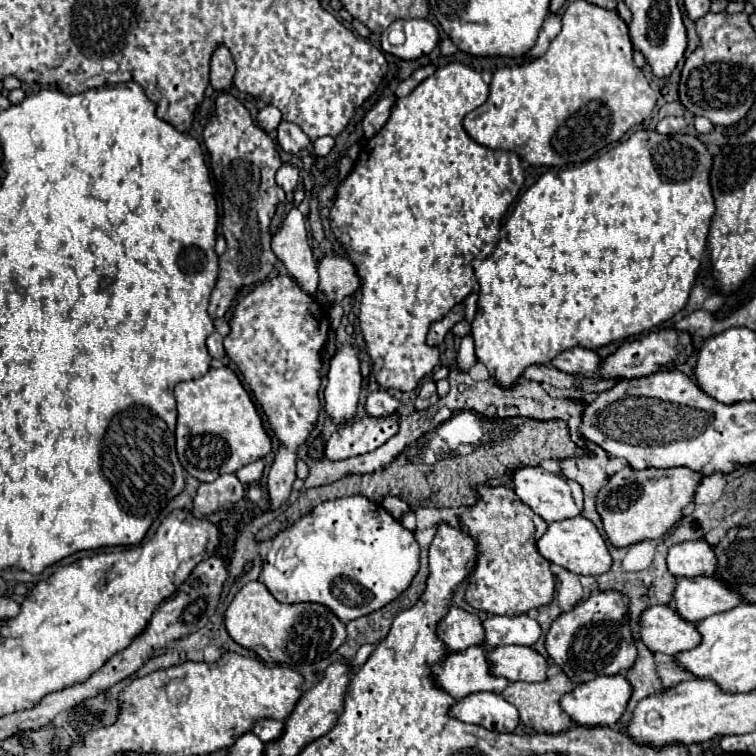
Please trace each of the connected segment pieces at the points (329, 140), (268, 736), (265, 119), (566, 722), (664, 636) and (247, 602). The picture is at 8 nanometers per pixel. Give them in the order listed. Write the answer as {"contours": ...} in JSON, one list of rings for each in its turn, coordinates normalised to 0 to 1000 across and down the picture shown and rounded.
{"contours":[[[[425,181],[425,184],[414,187],[414,200],[419,205],[433,205],[440,197],[440,192],[443,192],[443,184],[440,181]]],[[[345,951],[343,956],[337,956],[335,970],[348,980],[348,983],[358,983],[364,978],[369,978],[377,967],[377,956],[374,954],[364,954],[364,951]]],[[[361,139],[356,142],[348,142],[343,149],[340,149],[340,165],[353,173],[353,176],[361,176],[372,163],[372,147]]],[[[737,890],[716,903],[676,903],[663,919],[665,925],[671,925],[673,930],[679,930],[684,938],[687,938],[687,946],[689,946],[689,956],[694,962],[702,962],[708,964],[710,970],[726,970],[726,972],[734,972],[734,970],[745,970],[755,962],[755,948],[750,943],[745,943],[739,927],[745,919],[755,917],[761,909],[761,903],[747,893],[747,890]]],[[[885,800],[858,803],[848,813],[848,843],[866,864],[896,866],[927,851],[922,827],[898,816]]],[[[345,769],[327,771],[298,808],[300,837],[311,851],[335,861],[356,880],[411,880],[435,869],[456,848],[456,827],[419,798],[369,798]]]]}

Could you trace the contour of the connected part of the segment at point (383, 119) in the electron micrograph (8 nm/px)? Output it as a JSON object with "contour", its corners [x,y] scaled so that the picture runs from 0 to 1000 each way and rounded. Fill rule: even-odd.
{"contour":[[[507,128],[480,155],[480,176],[485,184],[491,184],[512,163],[517,152],[517,136],[520,136],[520,128]]]}

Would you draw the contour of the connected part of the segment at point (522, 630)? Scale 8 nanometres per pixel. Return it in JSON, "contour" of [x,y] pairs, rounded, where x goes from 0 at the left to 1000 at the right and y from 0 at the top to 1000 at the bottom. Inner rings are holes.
{"contour":[[[649,813],[639,821],[642,829],[642,851],[639,856],[657,856],[657,853],[708,853],[716,843],[716,829],[700,813]]]}

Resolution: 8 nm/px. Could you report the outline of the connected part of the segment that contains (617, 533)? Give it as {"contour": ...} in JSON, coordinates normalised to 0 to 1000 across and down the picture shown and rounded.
{"contour":[[[827,618],[806,631],[806,639],[790,655],[790,676],[798,687],[806,716],[813,724],[829,724],[851,713],[877,710],[903,684],[903,673],[917,663],[927,631],[927,626],[919,626],[911,618],[858,618],[851,623]]]}

